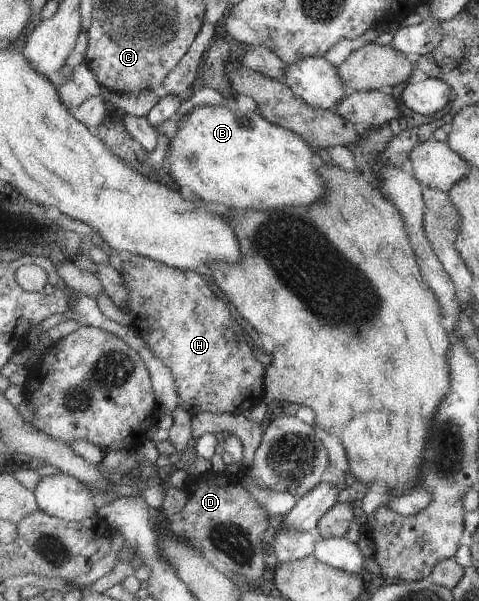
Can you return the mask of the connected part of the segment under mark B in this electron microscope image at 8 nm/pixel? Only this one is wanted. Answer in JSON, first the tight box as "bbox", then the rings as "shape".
{"bbox":[165,105,324,211],"shape":[[[201,105],[196,106],[191,112],[183,115],[178,120],[178,129],[175,136],[170,139],[168,144],[167,155],[165,158],[165,168],[172,179],[177,183],[179,187],[189,187],[200,197],[203,202],[214,203],[218,208],[234,209],[238,211],[256,210],[256,209],[280,209],[280,207],[290,207],[290,205],[310,205],[312,201],[320,199],[322,193],[324,193],[324,181],[318,177],[316,173],[316,165],[318,165],[318,157],[314,153],[314,149],[310,143],[308,143],[303,137],[300,137],[297,133],[283,128],[279,125],[274,125],[274,122],[269,122],[258,111],[240,113],[238,110],[232,111],[220,105]]]}

